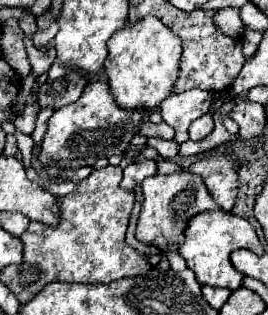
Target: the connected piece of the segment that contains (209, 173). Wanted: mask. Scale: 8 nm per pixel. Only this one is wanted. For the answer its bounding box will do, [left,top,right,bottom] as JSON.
[190,152,238,212]

